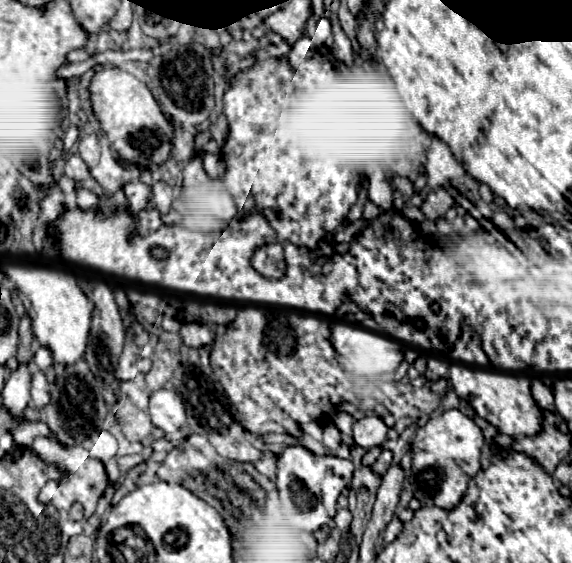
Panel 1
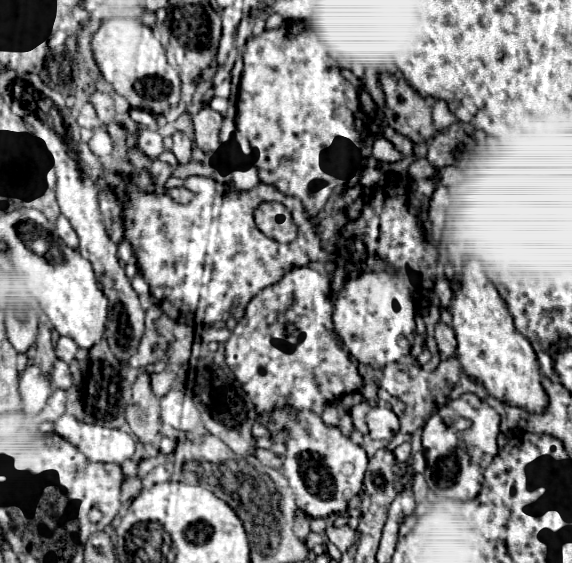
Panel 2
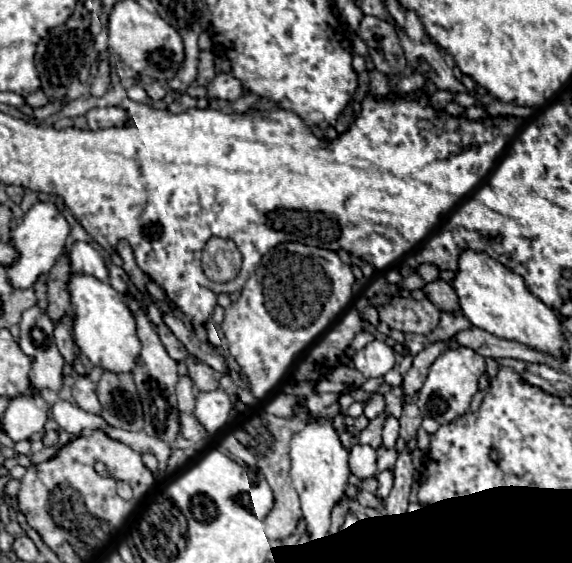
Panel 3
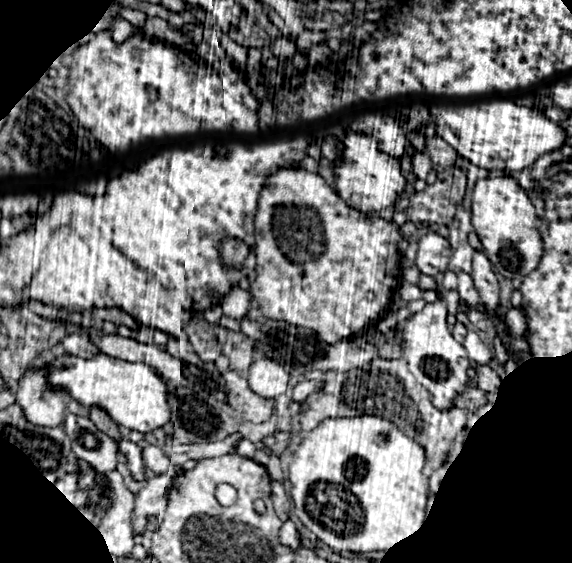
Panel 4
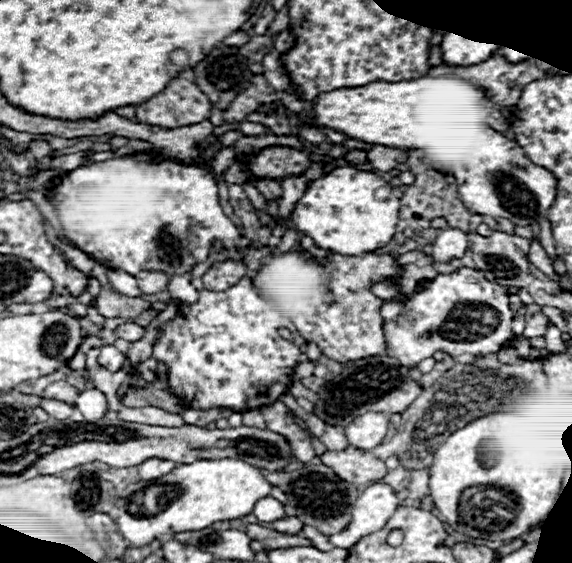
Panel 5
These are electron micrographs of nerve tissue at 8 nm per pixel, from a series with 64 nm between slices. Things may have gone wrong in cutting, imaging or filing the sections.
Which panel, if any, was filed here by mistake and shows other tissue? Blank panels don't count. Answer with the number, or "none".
none

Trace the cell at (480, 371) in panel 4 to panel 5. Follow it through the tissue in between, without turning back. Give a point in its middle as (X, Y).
(535, 326)

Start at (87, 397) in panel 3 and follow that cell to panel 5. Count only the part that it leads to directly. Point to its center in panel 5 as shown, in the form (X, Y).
(291, 524)

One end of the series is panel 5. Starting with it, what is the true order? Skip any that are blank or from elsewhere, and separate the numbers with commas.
5, 2, 1, 4, 3

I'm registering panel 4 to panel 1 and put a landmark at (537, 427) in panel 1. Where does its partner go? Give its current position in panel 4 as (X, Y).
(552, 136)

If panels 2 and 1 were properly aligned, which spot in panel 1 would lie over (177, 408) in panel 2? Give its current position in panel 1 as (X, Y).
(163, 406)

